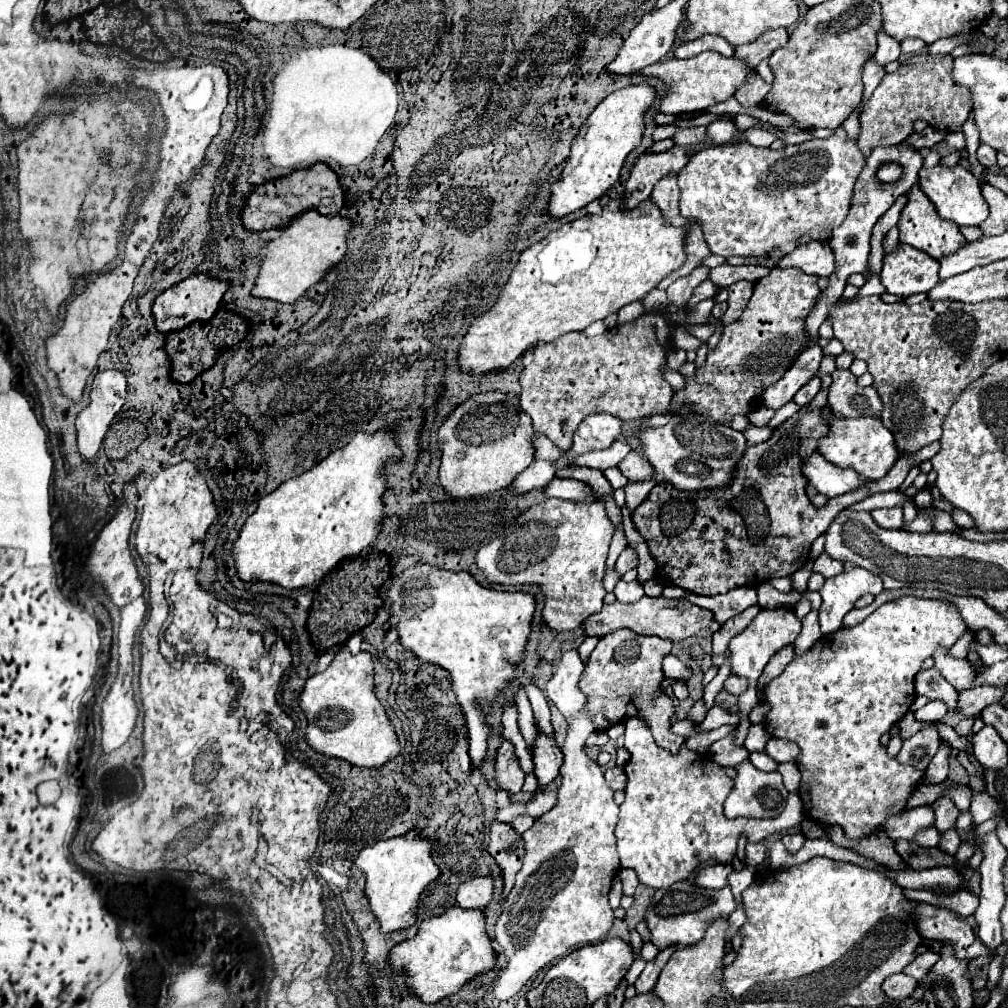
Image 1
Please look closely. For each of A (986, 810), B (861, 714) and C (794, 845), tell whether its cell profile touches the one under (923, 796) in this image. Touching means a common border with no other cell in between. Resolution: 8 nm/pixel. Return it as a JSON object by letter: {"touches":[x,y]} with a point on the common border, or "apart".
{"A":"apart","B":{"touches":[912,793]},"C":"apart"}

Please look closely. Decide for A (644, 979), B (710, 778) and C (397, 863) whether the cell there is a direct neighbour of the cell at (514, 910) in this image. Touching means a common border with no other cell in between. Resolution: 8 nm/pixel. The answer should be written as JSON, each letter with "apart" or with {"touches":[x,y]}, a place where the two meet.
{"A":"apart","B":{"touches":[616,838]},"C":"apart"}

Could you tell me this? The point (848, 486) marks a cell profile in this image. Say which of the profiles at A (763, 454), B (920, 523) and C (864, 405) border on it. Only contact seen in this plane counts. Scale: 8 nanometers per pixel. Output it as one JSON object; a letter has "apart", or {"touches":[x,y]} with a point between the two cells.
{"A":{"touches":[800,467]},"B":"apart","C":"apart"}

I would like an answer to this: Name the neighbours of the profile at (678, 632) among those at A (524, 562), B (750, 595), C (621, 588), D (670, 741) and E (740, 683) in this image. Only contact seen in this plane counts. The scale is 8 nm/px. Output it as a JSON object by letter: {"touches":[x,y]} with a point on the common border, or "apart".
{"A":{"touches":[593,614]},"B":{"touches":[705,608]},"C":{"touches":[631,602]},"D":{"touches":[638,633]},"E":"apart"}

